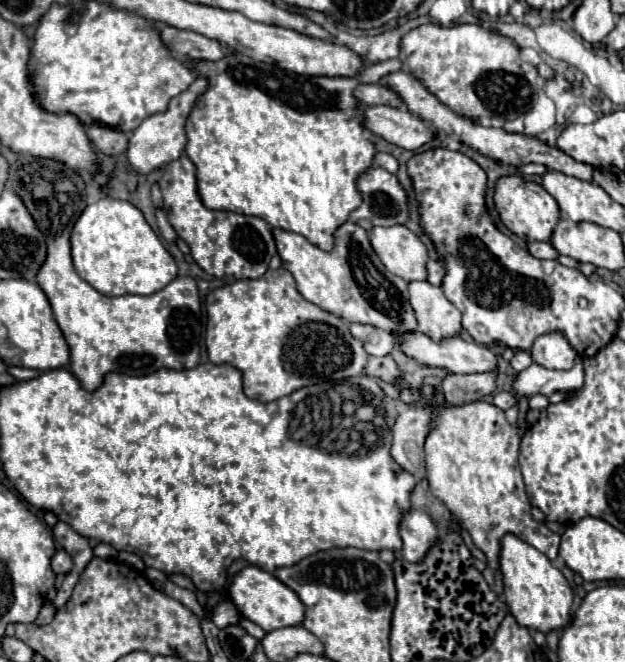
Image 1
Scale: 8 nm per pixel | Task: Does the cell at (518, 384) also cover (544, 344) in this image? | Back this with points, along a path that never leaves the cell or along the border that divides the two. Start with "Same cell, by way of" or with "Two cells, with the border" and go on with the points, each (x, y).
Two cells, with the border (533, 363), (536, 363), (537, 365), (540, 365), (541, 367), (545, 367), (545, 369), (550, 370), (569, 370), (574, 365), (574, 360), (578, 356)

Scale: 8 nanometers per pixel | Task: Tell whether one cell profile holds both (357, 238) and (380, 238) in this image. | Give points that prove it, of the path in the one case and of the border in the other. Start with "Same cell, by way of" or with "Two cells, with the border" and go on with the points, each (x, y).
Two cells, with the border (369, 234), (371, 245), (379, 259), (381, 259), (381, 263), (391, 273), (402, 277), (408, 283)

